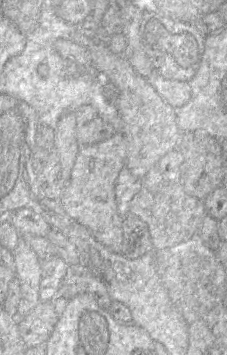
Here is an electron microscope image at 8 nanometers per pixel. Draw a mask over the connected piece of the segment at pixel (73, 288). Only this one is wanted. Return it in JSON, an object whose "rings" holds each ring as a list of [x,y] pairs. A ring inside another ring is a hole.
{"rings":[[[68,265],[57,296],[71,300],[82,293],[93,295],[99,306],[105,310],[108,310],[113,302],[105,284],[86,265]]]}

